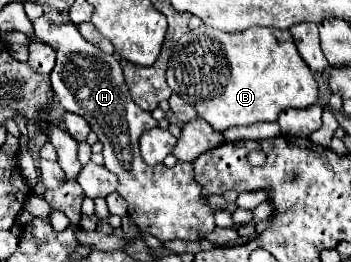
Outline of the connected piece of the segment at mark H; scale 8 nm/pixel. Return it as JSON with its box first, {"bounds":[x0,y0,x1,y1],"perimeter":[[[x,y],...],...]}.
{"bounds":[33,17,225,241],"perimeter":[[[47,17],[33,21],[35,37],[51,45],[57,53],[57,63],[51,71],[51,85],[57,101],[65,111],[83,115],[103,143],[105,167],[119,177],[117,193],[129,203],[129,217],[143,233],[159,241],[197,241],[215,229],[213,213],[225,205],[217,195],[201,199],[201,185],[195,181],[193,165],[178,161],[173,169],[163,163],[154,167],[145,165],[137,149],[137,135],[145,131],[145,123],[157,123],[149,111],[143,111],[131,99],[123,69],[113,55],[103,53],[97,45],[85,41],[71,21],[57,23]]]}

